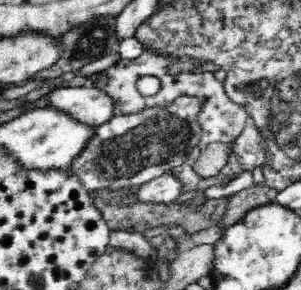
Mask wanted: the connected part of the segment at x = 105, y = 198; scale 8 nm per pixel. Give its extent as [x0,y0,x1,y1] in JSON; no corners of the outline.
[90,186,231,236]

